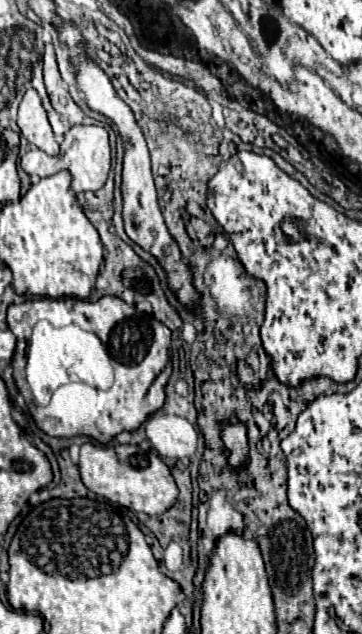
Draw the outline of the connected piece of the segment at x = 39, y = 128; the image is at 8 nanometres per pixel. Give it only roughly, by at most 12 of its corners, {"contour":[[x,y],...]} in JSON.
{"contour":[[34,88],[18,108],[20,132],[46,154],[58,154],[46,110]]}

